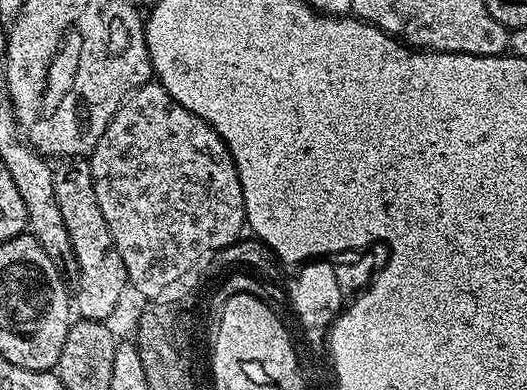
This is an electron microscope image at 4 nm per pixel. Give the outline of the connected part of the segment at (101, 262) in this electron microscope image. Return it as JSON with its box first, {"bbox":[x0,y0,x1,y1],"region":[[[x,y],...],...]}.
{"bbox":[54,158,128,322],"region":[[[86,158],[62,160],[54,166],[56,201],[60,203],[60,213],[64,215],[64,228],[68,228],[68,240],[72,240],[72,252],[78,265],[78,294],[73,295],[79,319],[106,322],[114,314],[114,309],[122,302],[122,293],[128,290],[128,279],[124,260],[116,252],[112,232],[108,232],[108,220],[96,204],[96,188],[92,184],[90,163]]]}

